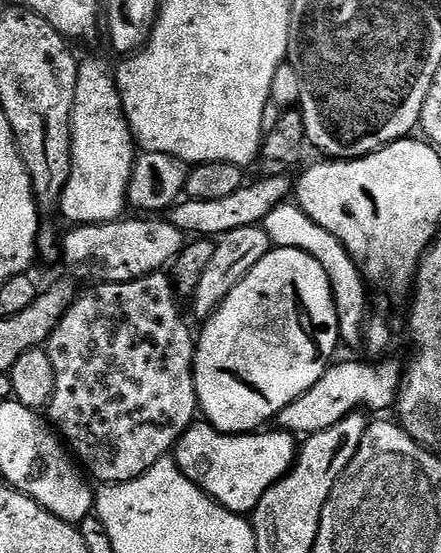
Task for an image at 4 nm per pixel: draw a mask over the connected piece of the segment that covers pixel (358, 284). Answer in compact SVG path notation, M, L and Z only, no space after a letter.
M286 201L268 211L265 214L263 226L273 247L297 247L303 253L315 257L319 265L323 265L323 273L327 273L329 278L337 310L340 342L350 343L351 346L360 348L367 326L367 316L370 314L369 295L365 292L367 280L347 253L345 246L331 233L327 233L323 225L315 225L315 221L311 221L311 217L307 217L307 213L303 213L293 201Z

